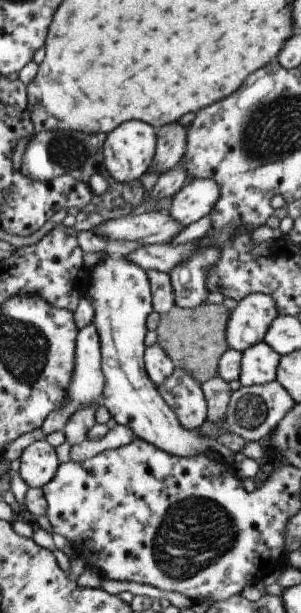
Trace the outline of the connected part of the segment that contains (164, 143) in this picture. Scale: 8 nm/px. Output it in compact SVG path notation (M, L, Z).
M174 121L164 126L161 126L156 130L155 133L155 153L153 159L151 160L151 166L154 167L154 170L159 172L159 176L169 168L176 166L184 154L185 151L185 134L186 127L183 127L178 123L178 121Z

